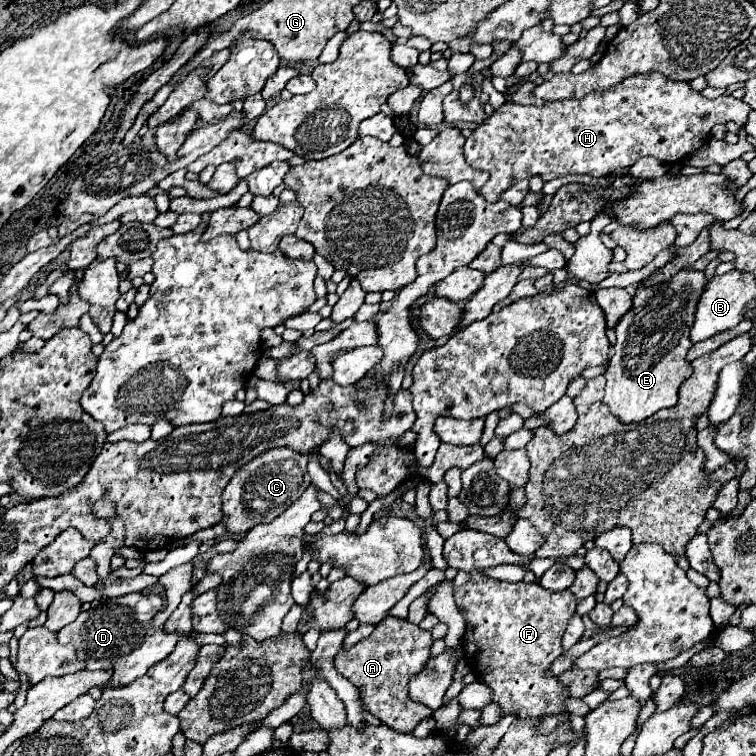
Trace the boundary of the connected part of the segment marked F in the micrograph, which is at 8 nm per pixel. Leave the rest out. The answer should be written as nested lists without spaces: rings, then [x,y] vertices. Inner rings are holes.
[[[471,571],[471,579],[453,591],[459,607],[467,611],[467,631],[463,635],[465,659],[477,673],[477,679],[491,687],[493,701],[503,707],[505,713],[517,717],[541,717],[561,713],[563,699],[567,699],[567,689],[559,683],[557,677],[549,675],[549,665],[555,657],[563,653],[561,637],[567,629],[567,621],[575,613],[577,599],[569,591],[549,591],[539,583],[509,583],[491,579],[481,571]]]

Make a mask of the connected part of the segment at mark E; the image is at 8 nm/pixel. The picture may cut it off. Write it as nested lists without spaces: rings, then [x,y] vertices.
[[[681,269],[675,277],[669,281],[655,285],[653,289],[637,289],[633,297],[633,309],[619,321],[615,327],[617,343],[613,347],[613,355],[609,359],[607,371],[605,371],[605,397],[603,403],[609,405],[611,413],[621,419],[621,423],[635,423],[651,417],[659,409],[673,407],[677,403],[679,385],[689,377],[691,365],[685,361],[687,349],[693,345],[689,341],[689,325],[693,323],[693,309],[697,305],[697,297],[701,295],[701,285],[705,285],[703,271],[691,271]]]

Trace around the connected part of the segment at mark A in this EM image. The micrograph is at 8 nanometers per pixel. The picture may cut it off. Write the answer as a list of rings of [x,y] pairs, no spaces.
[[[387,617],[375,627],[369,637],[361,639],[351,649],[339,651],[335,657],[335,667],[355,687],[363,689],[365,707],[375,717],[379,717],[387,725],[393,725],[393,729],[397,731],[413,731],[421,719],[431,717],[433,713],[423,703],[413,701],[407,691],[409,675],[419,673],[421,665],[425,665],[425,661],[429,659],[431,643],[431,631],[423,631],[419,625],[409,623],[407,619]]]

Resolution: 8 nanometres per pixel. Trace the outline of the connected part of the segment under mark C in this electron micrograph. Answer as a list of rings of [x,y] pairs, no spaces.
[[[275,447],[259,453],[253,461],[245,463],[235,471],[229,485],[223,491],[223,515],[229,517],[227,531],[241,535],[249,531],[253,525],[271,523],[277,515],[281,515],[303,491],[309,487],[307,473],[307,455],[297,453],[289,447]]]

